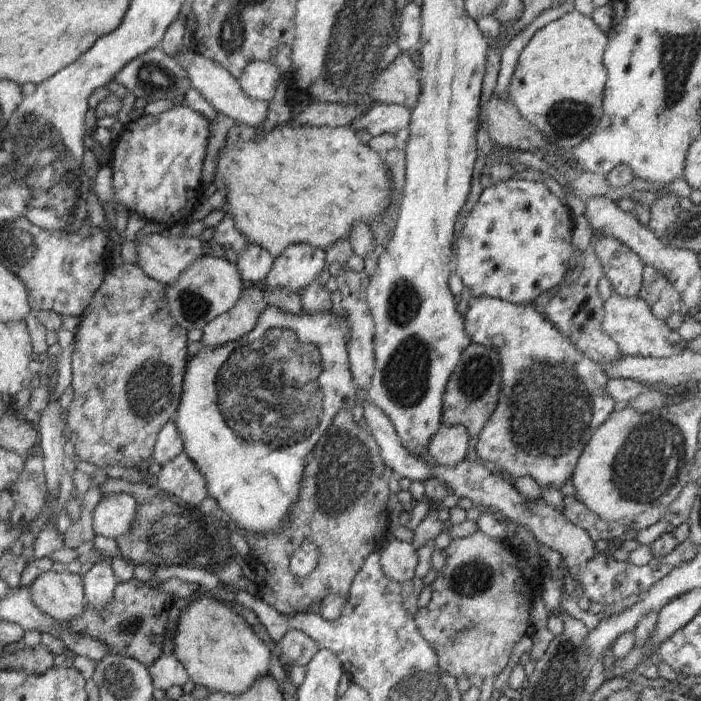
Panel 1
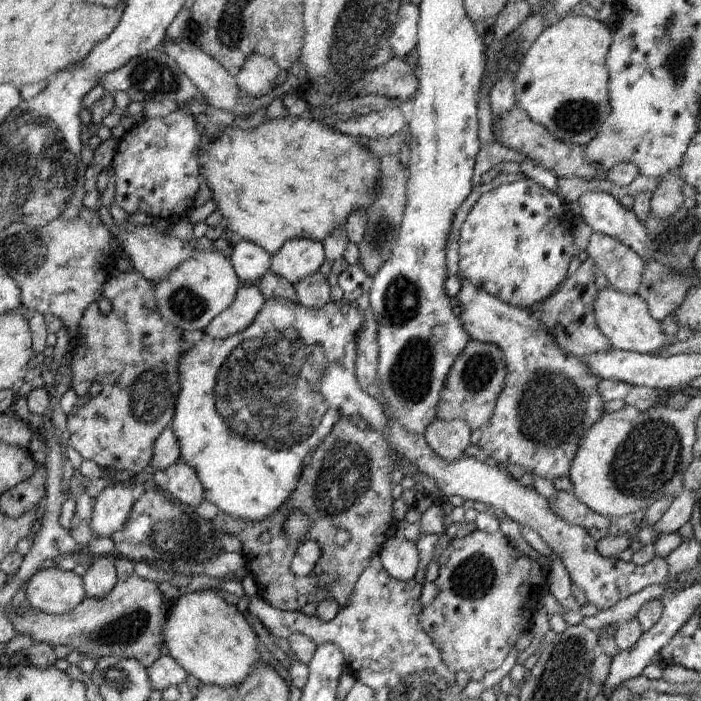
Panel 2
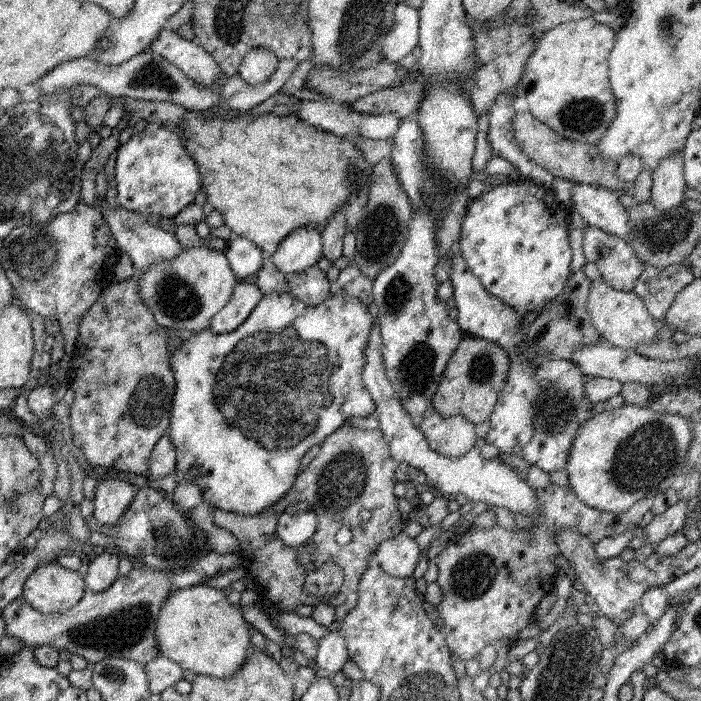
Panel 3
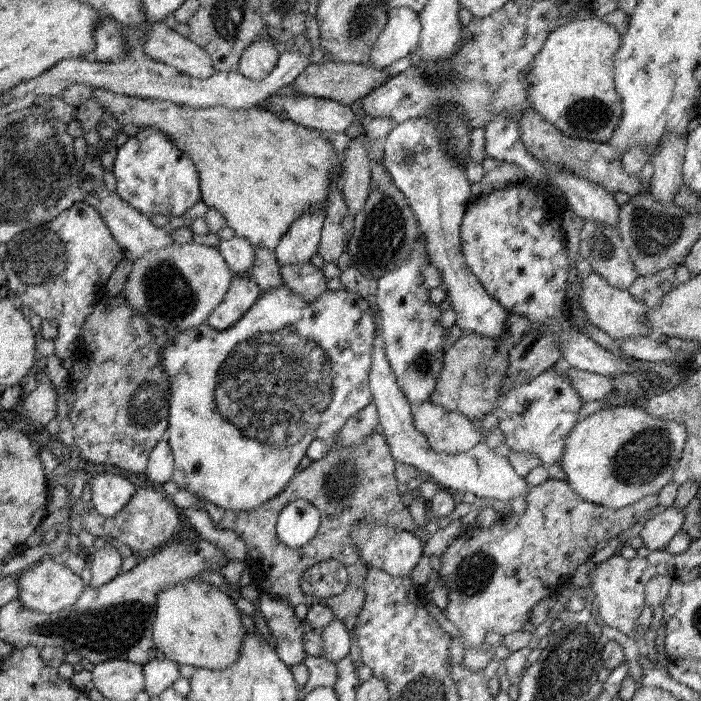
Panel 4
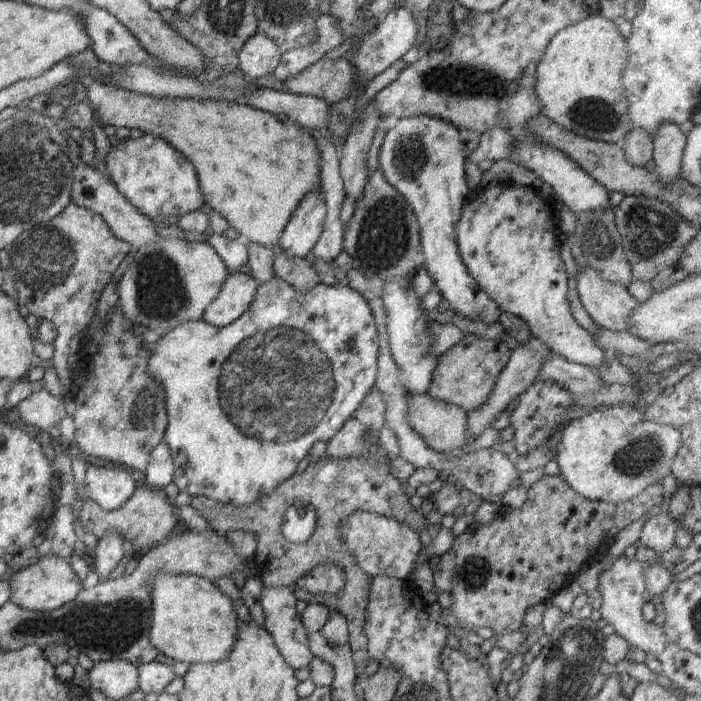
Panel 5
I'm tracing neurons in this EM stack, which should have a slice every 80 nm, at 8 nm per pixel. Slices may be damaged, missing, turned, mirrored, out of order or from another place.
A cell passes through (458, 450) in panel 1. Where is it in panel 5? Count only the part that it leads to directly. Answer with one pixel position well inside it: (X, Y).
(443, 426)

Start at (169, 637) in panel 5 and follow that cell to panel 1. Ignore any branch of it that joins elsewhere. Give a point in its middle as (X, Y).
(219, 650)

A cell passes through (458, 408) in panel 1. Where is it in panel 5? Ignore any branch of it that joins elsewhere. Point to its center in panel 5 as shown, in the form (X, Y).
(465, 376)

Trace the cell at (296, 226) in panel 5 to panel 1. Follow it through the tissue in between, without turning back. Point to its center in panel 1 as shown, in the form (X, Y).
(301, 265)

